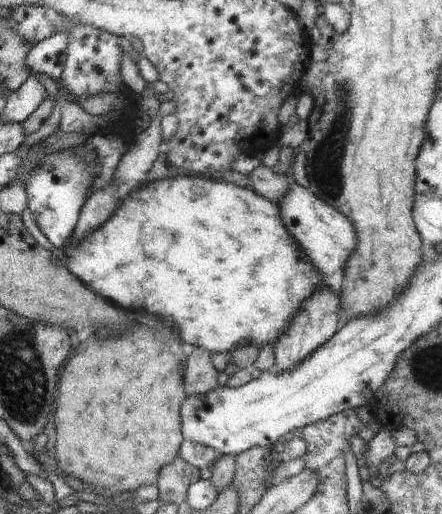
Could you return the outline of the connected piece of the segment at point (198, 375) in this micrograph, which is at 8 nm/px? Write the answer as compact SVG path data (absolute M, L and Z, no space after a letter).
M195 348L187 355L184 363L184 391L187 396L200 394L216 389L218 372L212 365L211 352L202 348Z

